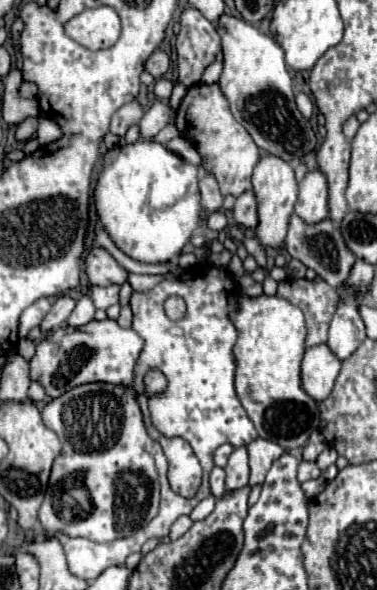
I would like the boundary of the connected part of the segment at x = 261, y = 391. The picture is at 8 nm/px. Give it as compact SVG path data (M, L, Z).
M259 295L239 297L239 309L229 315L231 321L237 325L239 339L235 345L235 357L237 357L237 373L235 373L235 389L241 405L245 407L249 419L255 423L255 429L259 437L279 443L285 451L297 451L307 445L309 435L319 427L321 413L317 407L317 401L309 397L301 385L301 361L305 353L305 337L307 337L307 325L303 311L289 303L283 297L277 295Z

